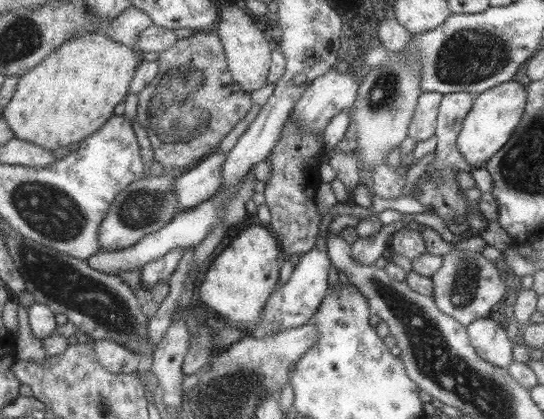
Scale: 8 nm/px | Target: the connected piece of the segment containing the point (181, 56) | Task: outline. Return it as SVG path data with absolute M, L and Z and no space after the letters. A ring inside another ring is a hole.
M208 30L193 31L188 37L178 39L173 46L161 52L156 61L159 68L155 78L138 92L136 121L146 131L153 149L153 158L163 169L185 167L215 151L219 141L242 117L245 117L253 103L249 93L233 81L218 35L213 35Z

